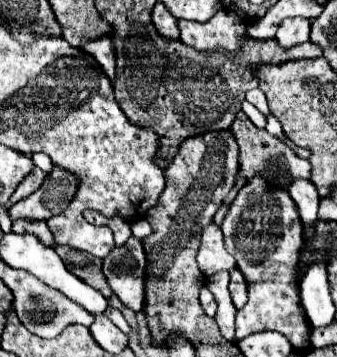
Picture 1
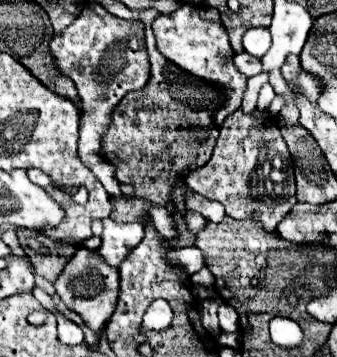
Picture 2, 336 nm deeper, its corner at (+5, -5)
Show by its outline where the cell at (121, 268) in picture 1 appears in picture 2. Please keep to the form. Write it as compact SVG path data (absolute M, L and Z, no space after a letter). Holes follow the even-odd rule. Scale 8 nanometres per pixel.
M81 246L57 278L55 290L71 310L81 314L87 326L91 326L95 332L101 332L105 330L105 324L115 312L119 296L119 270L111 264L105 264L105 260L101 260L101 256L95 250Z

